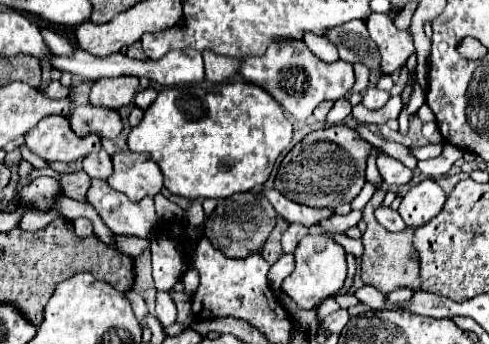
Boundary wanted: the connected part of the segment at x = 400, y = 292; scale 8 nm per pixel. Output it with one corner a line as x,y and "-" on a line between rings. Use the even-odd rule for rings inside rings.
396,289
394,293
388,293
386,295
386,303
388,305
404,305
406,301
410,301
414,295
412,289

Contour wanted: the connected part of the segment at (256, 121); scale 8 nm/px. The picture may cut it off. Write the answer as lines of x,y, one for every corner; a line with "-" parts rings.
186,83
160,91
156,101
146,109
144,119
130,131
128,147
136,153
150,153
164,175
164,187
188,199
224,199
234,193
250,191
268,181
276,157
292,139
292,121
282,107
252,83

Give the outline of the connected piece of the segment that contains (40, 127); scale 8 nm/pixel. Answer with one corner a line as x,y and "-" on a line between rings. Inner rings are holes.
48,115
40,119
30,131
26,131
24,141
32,153
36,153
48,163
52,161
74,163
86,157
86,153
100,149
98,137
86,137
86,141
78,141
78,137
70,133
66,117
60,115

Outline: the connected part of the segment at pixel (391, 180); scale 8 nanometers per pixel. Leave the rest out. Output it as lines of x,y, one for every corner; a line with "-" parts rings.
378,153
376,167
388,185
406,185
412,179
412,171
386,153

